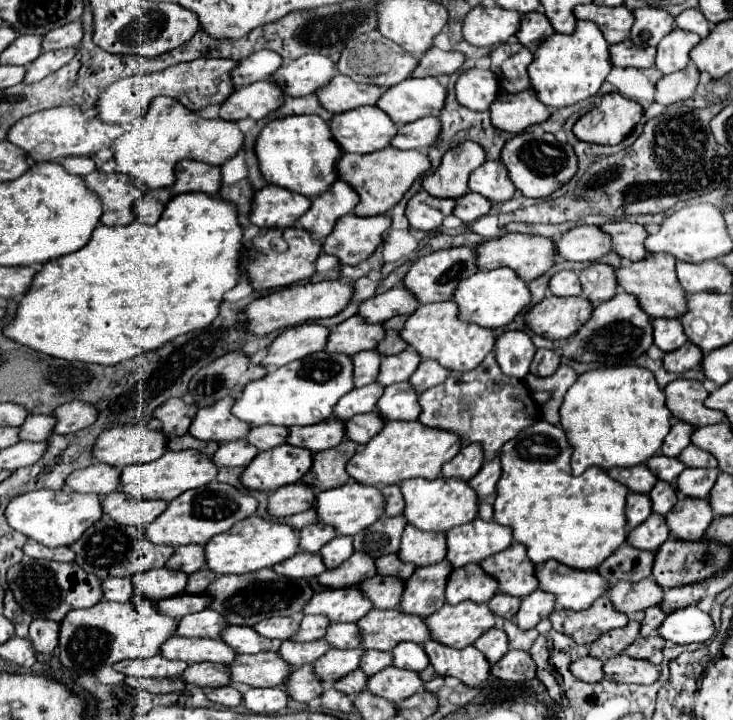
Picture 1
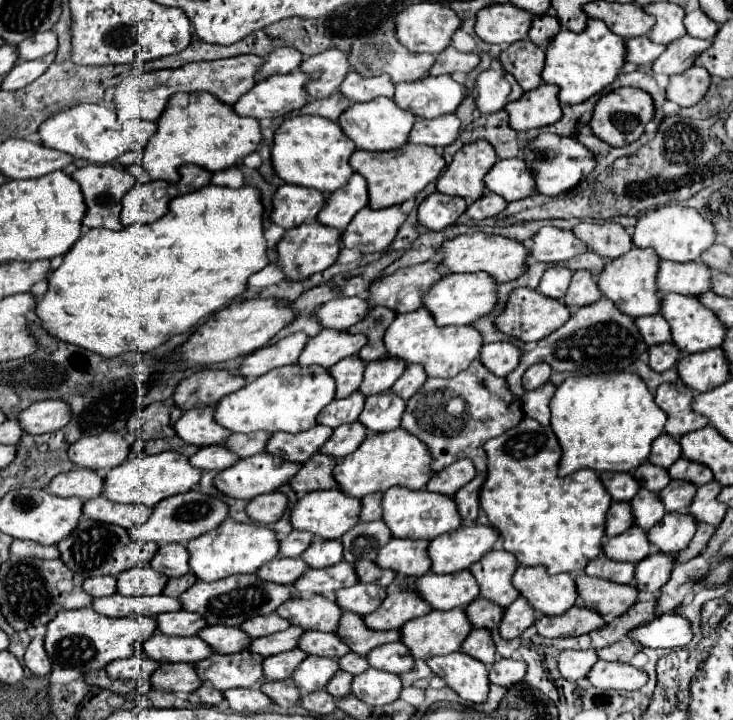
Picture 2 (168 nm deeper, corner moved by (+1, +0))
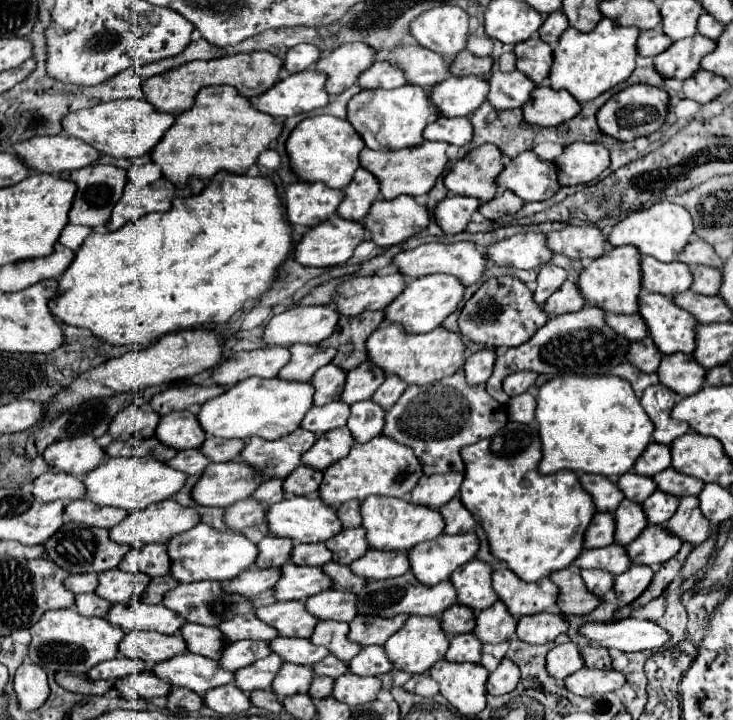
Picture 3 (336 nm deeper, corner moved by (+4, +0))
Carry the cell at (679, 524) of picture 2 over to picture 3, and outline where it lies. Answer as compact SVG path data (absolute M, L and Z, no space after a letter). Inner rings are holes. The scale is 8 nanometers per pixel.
M647 527L633 543L625 547L631 563L635 565L661 565L681 549L679 539L671 539L663 527Z

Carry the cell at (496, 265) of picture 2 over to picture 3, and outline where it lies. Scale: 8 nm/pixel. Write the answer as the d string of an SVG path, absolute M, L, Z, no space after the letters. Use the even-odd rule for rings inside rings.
M427 243L427 245L419 245L415 249L409 251L401 251L393 257L391 265L397 267L397 271L407 277L407 279L417 279L423 275L431 275L431 273L447 273L457 277L465 287L477 283L483 277L485 271L485 263L487 259L483 259L483 249L477 249L473 243Z

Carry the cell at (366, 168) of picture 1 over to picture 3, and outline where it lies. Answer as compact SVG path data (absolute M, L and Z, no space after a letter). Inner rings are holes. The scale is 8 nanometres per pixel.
M425 141L419 147L407 147L407 149L399 149L399 151L373 151L369 147L365 147L359 155L361 167L365 167L367 171L371 171L379 181L381 181L381 195L385 199L395 199L397 195L425 195L433 189L437 177L445 171L447 167L447 151L449 143L439 143L439 141Z

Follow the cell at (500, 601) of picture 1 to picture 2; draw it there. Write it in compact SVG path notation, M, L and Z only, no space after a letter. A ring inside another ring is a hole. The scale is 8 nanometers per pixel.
M478 597L474 603L468 605L466 613L470 615L470 623L474 623L474 627L486 627L486 629L494 629L500 625L502 615L504 615L504 607Z

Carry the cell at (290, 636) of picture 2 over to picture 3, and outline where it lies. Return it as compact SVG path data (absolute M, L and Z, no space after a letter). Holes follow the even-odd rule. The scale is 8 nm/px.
M235 641L223 649L223 655L219 659L219 665L225 671L237 671L241 667L247 667L263 657L267 657L271 651L267 651L267 643L251 643L251 641Z

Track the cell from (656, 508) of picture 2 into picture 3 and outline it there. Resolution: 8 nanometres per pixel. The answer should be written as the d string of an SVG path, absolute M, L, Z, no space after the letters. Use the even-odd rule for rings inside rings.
M629 499L621 501L615 511L615 543L629 545L647 527L647 521L643 519L643 511L639 511L639 507L641 505L631 503Z

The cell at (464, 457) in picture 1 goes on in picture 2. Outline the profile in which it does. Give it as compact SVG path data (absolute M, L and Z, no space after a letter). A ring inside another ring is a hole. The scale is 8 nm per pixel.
M460 459L460 461L452 463L450 467L434 473L430 483L426 485L426 489L444 493L444 495L454 495L462 485L466 485L474 477L476 477L474 463L470 459Z

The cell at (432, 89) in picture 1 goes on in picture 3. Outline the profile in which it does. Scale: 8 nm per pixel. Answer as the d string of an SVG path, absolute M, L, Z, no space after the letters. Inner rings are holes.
M451 77L433 87L431 99L447 117L471 115L487 101L489 81L481 77Z

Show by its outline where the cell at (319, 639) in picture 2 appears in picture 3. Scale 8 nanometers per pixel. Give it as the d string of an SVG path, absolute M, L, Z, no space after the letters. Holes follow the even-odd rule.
M275 637L269 641L269 647L285 663L295 663L295 665L311 665L311 663L319 663L319 661L289 661L289 659L325 659L329 655L329 651L325 647L317 647L309 639Z

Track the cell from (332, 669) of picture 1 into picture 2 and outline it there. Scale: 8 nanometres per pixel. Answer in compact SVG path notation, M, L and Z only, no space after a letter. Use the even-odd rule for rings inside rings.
M310 655L298 665L292 679L302 691L326 689L326 683L334 677L334 671L338 671L338 669L340 669L338 659Z

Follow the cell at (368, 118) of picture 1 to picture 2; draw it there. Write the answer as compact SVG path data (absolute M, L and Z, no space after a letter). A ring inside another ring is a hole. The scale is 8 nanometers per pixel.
M388 97L360 103L360 105L354 103L338 117L338 125L342 127L344 135L348 139L352 139L358 149L364 149L364 151L390 151L394 147L402 147L408 139L408 133L410 133L414 121L416 121L416 117L412 113L396 107L394 101Z

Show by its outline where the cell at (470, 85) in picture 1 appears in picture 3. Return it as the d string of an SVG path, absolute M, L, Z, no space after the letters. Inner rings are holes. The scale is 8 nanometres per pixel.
M493 71L489 77L489 85L491 85L491 91L487 99L493 107L499 107L499 109L523 107L527 99L531 99L533 89L537 87L535 81L523 75L521 71L513 71L513 73Z

